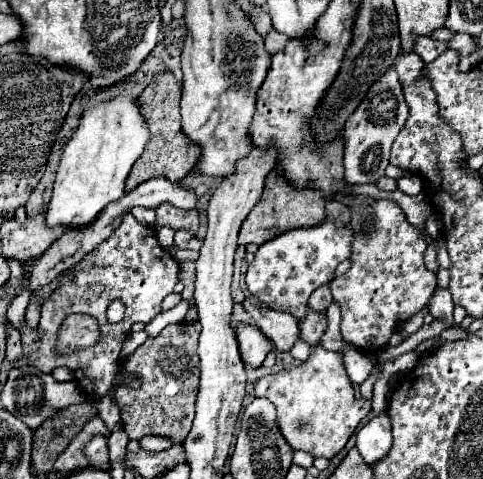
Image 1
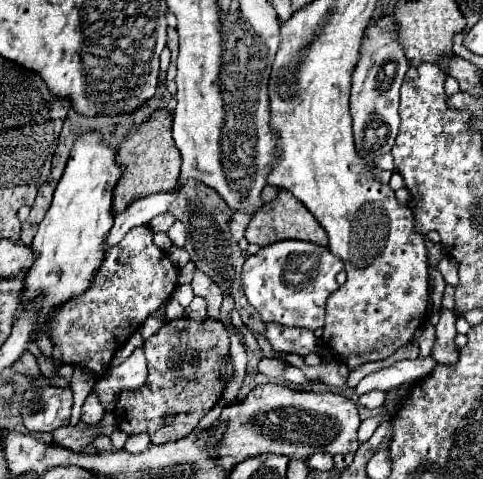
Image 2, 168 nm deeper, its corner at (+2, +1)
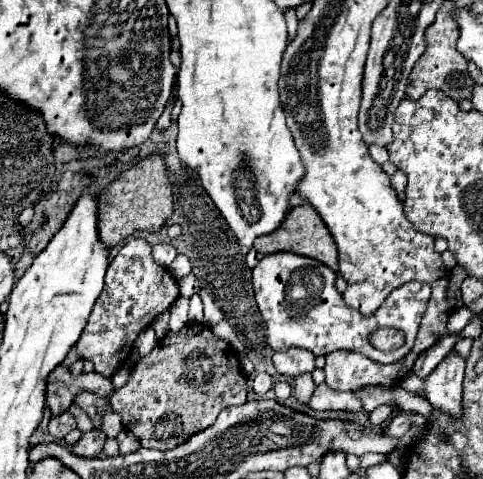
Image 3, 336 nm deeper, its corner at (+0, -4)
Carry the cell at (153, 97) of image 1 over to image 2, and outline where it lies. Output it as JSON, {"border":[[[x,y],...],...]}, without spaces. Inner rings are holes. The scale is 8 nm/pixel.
{"border":[[[158,110],[146,124],[142,124],[118,150],[118,164],[122,166],[122,178],[114,188],[112,212],[118,214],[126,210],[136,198],[172,192],[178,186],[180,176],[180,154],[172,140],[172,116],[166,110]]]}

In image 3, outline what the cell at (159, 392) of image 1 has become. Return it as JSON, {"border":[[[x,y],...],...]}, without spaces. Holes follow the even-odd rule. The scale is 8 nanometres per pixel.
{"border":[[[188,323],[180,329],[180,333],[168,333],[162,341],[158,341],[156,349],[148,357],[134,365],[128,383],[114,391],[110,403],[112,409],[120,413],[122,425],[138,437],[142,447],[168,451],[184,443],[190,435],[210,427],[222,409],[242,405],[246,401],[246,391],[246,375],[236,353],[220,341],[210,327],[202,323]]]}

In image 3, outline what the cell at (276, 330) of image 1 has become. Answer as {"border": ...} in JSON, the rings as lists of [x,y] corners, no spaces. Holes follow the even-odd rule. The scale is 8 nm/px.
{"border":[[[290,347],[290,351],[274,351],[274,367],[278,369],[278,373],[294,377],[300,373],[310,373],[316,365],[314,365],[314,355],[310,351],[304,349],[294,349]]]}

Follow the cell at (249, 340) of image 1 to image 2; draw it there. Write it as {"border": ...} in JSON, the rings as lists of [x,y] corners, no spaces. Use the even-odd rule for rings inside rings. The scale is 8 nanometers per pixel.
{"border":[[[260,360],[258,364],[258,372],[264,374],[264,376],[270,376],[270,378],[276,378],[276,376],[282,376],[284,374],[284,368],[286,364],[282,360]]]}

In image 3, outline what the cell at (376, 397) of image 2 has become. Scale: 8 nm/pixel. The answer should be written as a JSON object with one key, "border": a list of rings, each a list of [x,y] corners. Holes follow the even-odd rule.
{"border":[[[380,405],[380,407],[376,407],[374,411],[368,413],[368,419],[374,425],[382,425],[390,417],[390,413],[392,413],[392,407],[390,405]]]}

